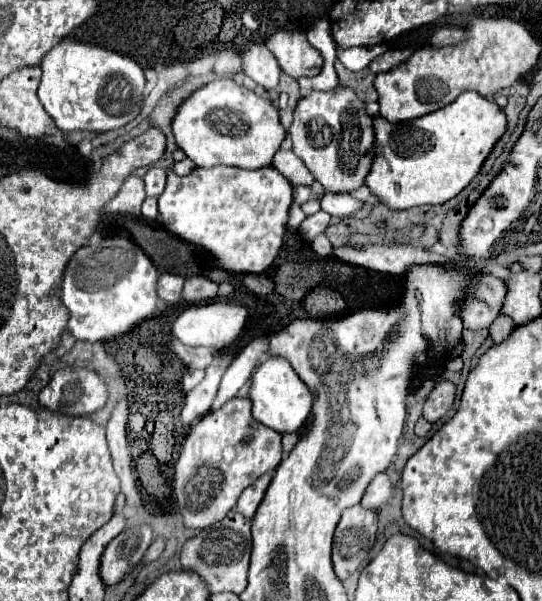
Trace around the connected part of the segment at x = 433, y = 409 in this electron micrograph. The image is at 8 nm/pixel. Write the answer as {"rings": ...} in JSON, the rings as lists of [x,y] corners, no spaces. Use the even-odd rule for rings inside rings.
{"rings":[[[441,382],[427,398],[423,408],[423,418],[429,422],[441,420],[453,406],[455,400],[455,384],[453,382]]]}

